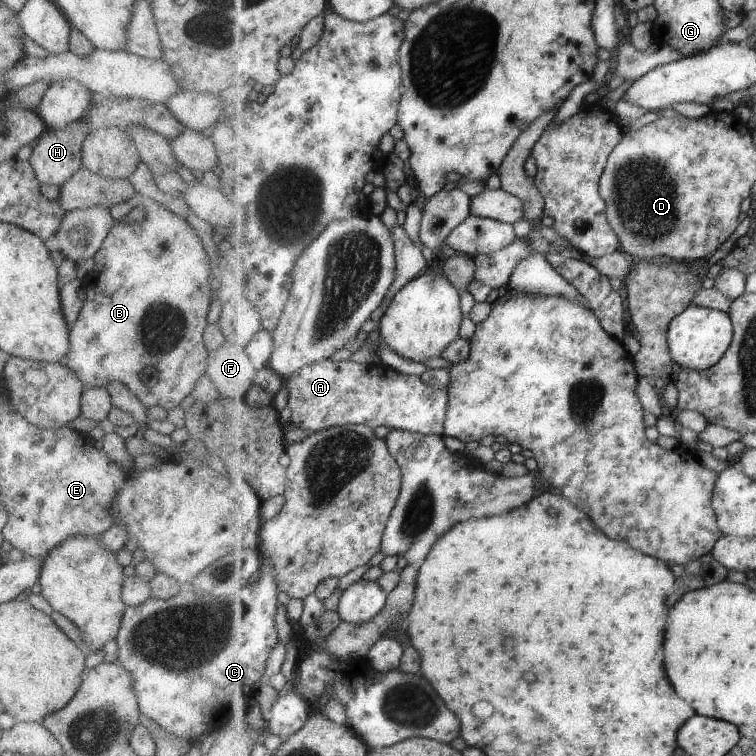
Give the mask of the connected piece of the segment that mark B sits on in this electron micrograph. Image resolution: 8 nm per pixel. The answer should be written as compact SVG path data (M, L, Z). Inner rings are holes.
M139 193L133 194L131 199L121 202L121 204L113 204L108 208L111 218L113 218L113 226L105 235L99 248L93 254L94 267L87 276L84 282L85 298L80 308L77 320L70 326L69 329L69 350L65 356L61 356L59 362L72 370L81 381L81 384L87 387L104 387L108 382L117 381L129 388L129 392L133 392L133 396L145 406L151 408L152 406L159 406L166 411L175 408L179 402L189 395L193 390L194 384L199 380L199 377L206 372L207 350L205 348L202 334L204 328L207 326L206 314L214 294L220 290L215 285L215 273L212 254L207 246L203 245L197 233L193 230L185 219L175 215L169 211L167 207L159 202L142 196ZM135 208L143 208L145 210L145 218L141 222L125 222L125 216Z

